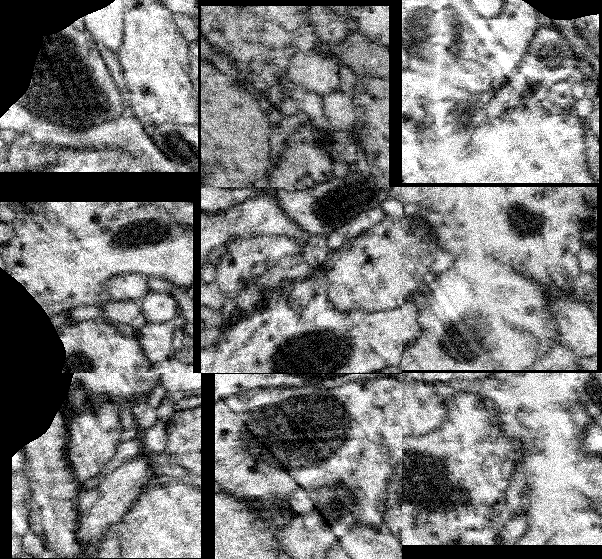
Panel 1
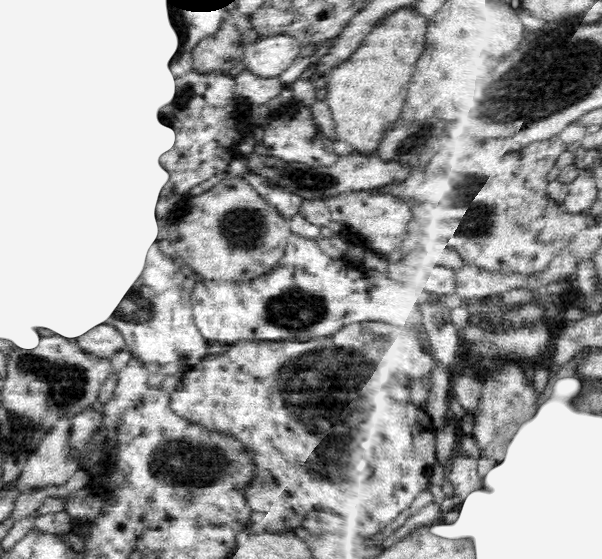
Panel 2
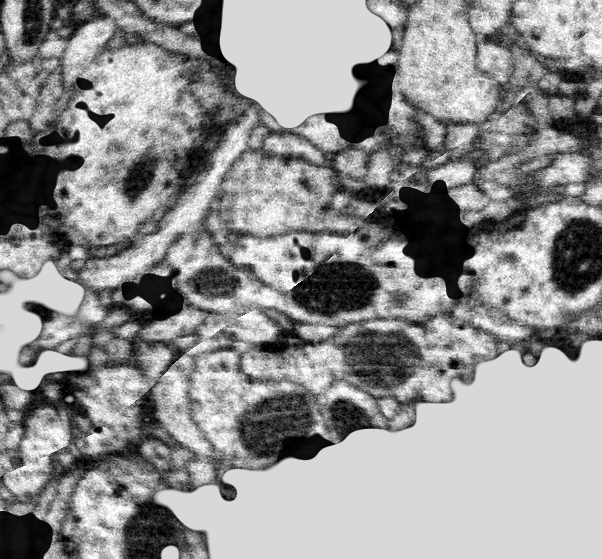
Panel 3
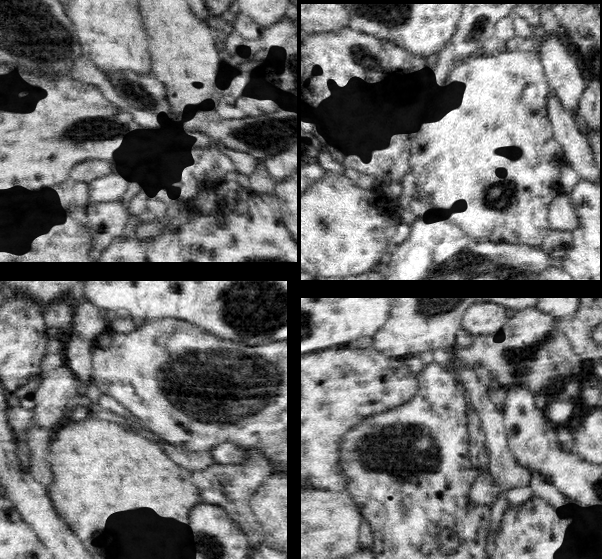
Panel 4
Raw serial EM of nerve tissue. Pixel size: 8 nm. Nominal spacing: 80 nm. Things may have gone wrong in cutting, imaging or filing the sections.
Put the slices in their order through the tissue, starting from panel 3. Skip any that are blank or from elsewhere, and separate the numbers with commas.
3, 1, 4, 2

